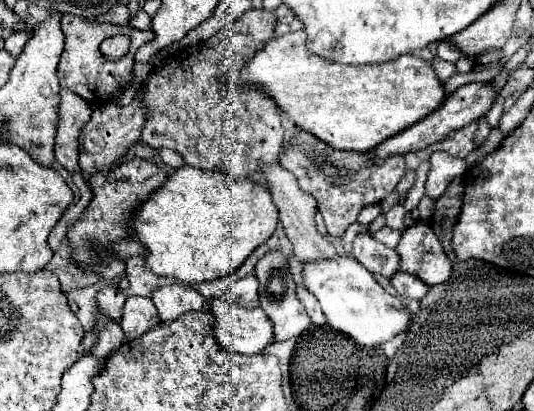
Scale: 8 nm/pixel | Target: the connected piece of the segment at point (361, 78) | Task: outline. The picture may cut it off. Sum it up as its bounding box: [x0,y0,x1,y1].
[239,30,445,152]

